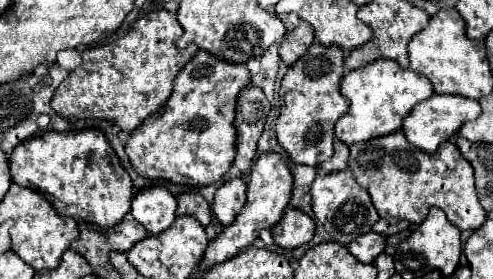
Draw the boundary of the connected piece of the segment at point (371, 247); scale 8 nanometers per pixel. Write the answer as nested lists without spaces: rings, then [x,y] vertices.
[[[365,233],[365,235],[357,237],[355,241],[351,241],[347,245],[347,249],[361,263],[373,263],[375,257],[379,253],[383,253],[383,249],[385,249],[385,237],[379,233]]]

